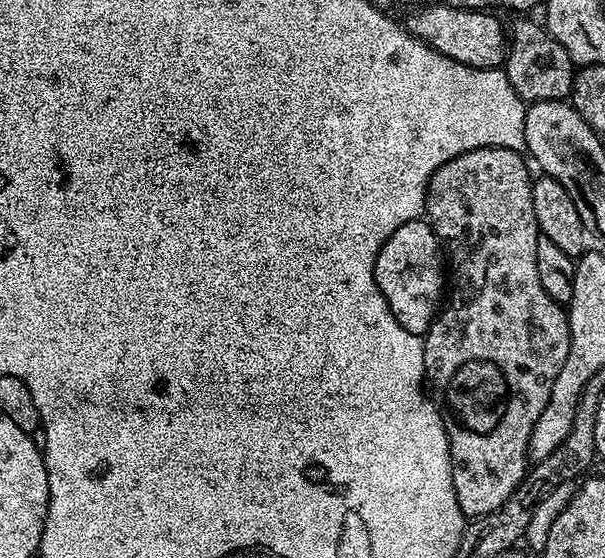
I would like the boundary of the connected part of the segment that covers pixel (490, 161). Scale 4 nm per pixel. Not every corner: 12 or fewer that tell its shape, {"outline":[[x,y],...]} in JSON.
{"outline":[[522,152],[429,178],[425,377],[466,517],[505,506],[569,352]]}

